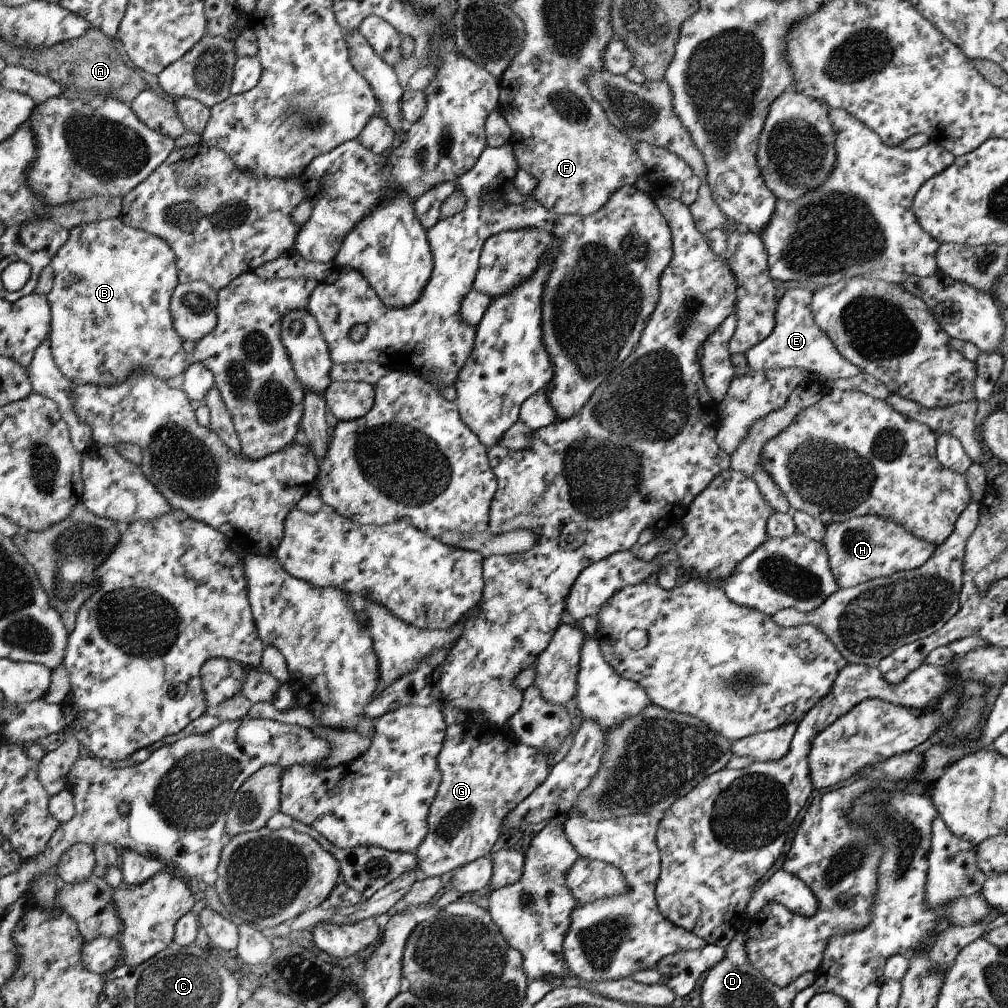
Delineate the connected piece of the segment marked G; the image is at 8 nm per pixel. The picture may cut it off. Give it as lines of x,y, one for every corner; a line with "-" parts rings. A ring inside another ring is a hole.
468,720
461,725
447,725
447,732
444,733
444,744
439,752
439,756
436,758
436,765
440,770
440,784
436,790
436,796
428,810
428,834
425,836
421,846
419,846
415,852
416,858
419,859
419,868
423,877
446,877
453,871
459,869
463,865
467,865
469,861
475,861
479,857
485,857
485,854
491,850
491,846
495,844
495,840
499,838
502,832
505,830
502,828
501,821
503,817
519,804
524,798
527,798
547,776
547,764
545,764
545,758
539,754
533,747
528,747
523,743
519,743
515,740
515,737
505,726
495,727
489,726
484,721
472,721

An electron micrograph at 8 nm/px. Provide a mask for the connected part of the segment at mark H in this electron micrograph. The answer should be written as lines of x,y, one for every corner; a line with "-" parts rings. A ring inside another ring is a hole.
876,516
853,517
824,527
822,538
838,587
848,589
874,578
916,569
935,552
933,546
910,535
902,526

